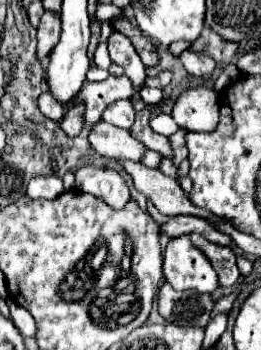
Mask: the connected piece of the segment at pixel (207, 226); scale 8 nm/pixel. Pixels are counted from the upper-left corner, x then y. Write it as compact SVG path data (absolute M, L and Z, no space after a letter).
M174 216L174 218L170 218L170 222L160 226L160 230L164 234L168 234L170 238L184 236L184 234L190 234L190 232L198 232L198 234L202 234L204 238L208 238L214 244L222 244L222 246L232 246L234 244L234 240L228 234L220 232L208 220L196 218L196 216Z

